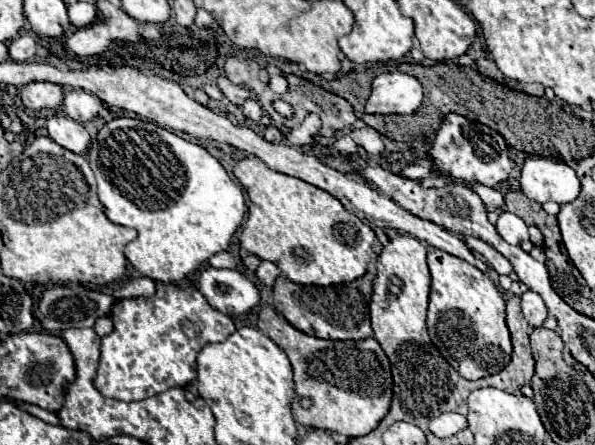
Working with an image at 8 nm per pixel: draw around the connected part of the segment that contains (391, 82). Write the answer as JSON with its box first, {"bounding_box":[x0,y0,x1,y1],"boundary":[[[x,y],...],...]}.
{"bounding_box":[366,72,422,114],"boundary":[[[384,72],[372,80],[366,114],[414,114],[422,106],[422,86],[404,72]]]}

